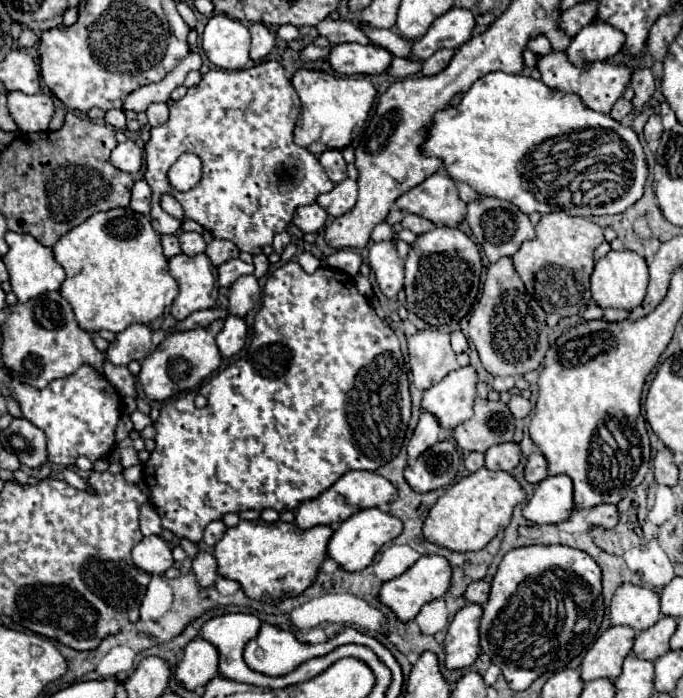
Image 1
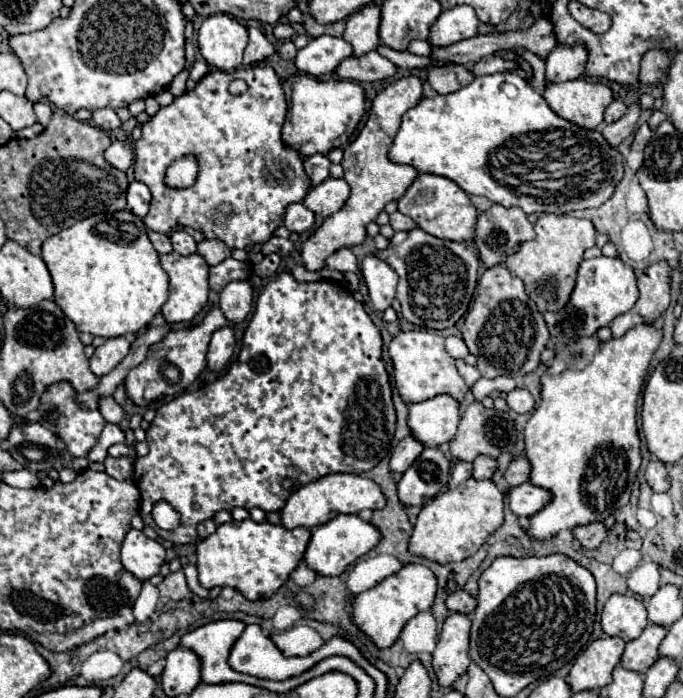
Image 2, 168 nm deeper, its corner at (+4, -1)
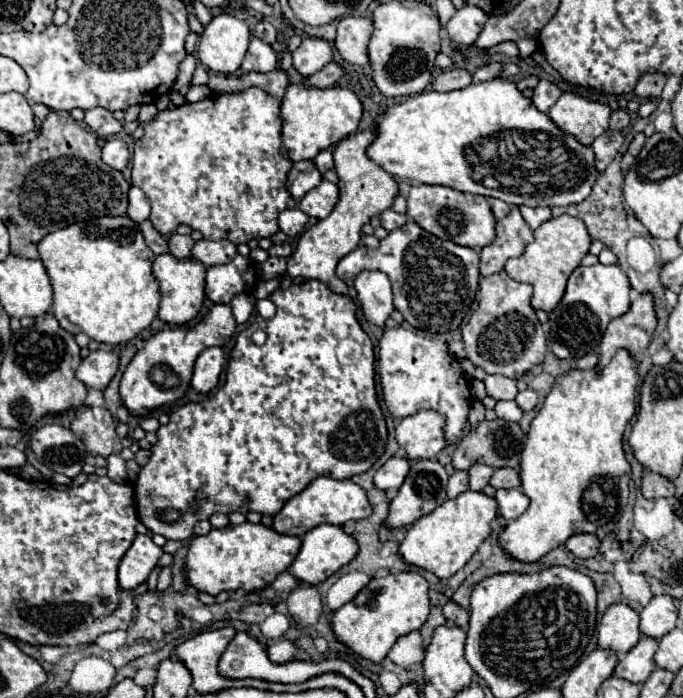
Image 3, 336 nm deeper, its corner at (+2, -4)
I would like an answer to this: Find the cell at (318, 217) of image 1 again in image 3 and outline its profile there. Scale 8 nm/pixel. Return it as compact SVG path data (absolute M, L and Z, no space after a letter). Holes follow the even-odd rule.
M291 208L291 210L283 210L279 214L279 228L287 234L287 236L297 236L299 232L303 232L305 224L307 224L309 216L299 210L299 208Z

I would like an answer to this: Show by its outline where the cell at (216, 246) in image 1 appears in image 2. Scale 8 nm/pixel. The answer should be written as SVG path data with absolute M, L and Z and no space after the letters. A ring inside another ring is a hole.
M203 239L199 245L197 245L197 253L207 261L207 265L217 265L221 263L223 259L231 257L231 249L219 241L219 239Z

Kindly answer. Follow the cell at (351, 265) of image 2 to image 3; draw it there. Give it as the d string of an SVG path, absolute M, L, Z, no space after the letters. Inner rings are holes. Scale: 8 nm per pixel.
M409 220L405 228L389 232L379 248L371 250L357 246L337 264L337 276L343 282L353 280L363 270L381 270L389 276L395 294L395 308L413 328L433 334L449 332L461 324L475 300L479 284L479 250L441 240Z

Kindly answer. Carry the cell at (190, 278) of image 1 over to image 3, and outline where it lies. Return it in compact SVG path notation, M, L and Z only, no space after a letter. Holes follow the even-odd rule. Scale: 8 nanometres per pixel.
M161 254L153 260L153 276L159 282L159 292L161 292L157 316L171 326L181 326L181 324L191 322L201 310L203 300L205 300L205 292L203 292L205 266L195 258L177 260L173 254Z

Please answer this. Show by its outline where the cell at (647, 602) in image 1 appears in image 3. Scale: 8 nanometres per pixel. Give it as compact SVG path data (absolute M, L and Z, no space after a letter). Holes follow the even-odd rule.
M627 604L609 606L597 628L599 648L611 648L615 654L623 656L639 642L639 638L639 614Z

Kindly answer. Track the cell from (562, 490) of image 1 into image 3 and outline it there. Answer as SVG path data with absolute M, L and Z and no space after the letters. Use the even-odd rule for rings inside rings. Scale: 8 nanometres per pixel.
M497 490L495 502L499 516L505 520L515 520L529 506L529 498L521 490Z

